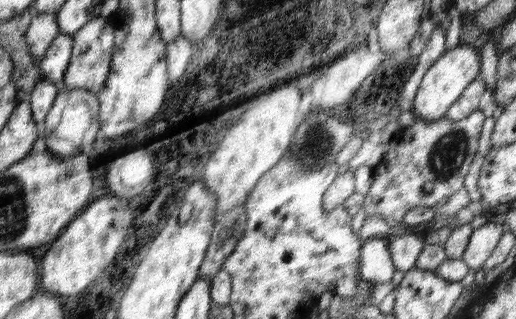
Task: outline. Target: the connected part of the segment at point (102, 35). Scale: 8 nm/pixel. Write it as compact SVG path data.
M103 16L88 21L77 33L72 35L73 46L69 65L65 70L61 86L67 90L89 90L95 94L101 91L109 77L114 48L113 23L110 18Z

